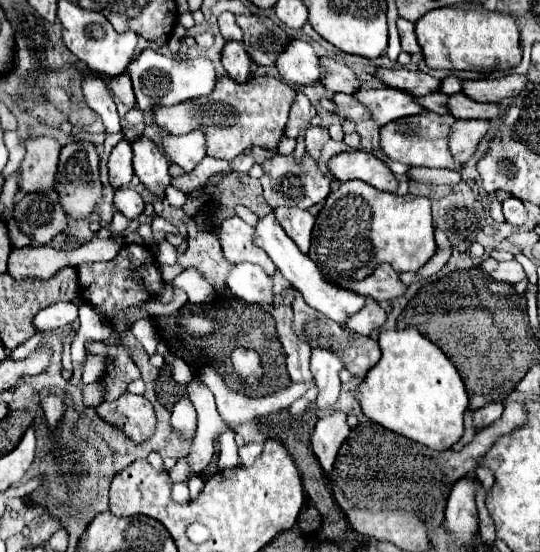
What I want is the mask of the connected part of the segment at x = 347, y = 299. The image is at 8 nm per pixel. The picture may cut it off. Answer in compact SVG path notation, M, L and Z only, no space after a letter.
M270 212L270 214L262 216L262 218L258 218L258 224L254 226L254 242L268 252L270 260L276 264L276 268L282 272L282 276L284 276L298 292L302 292L304 300L306 300L312 308L316 308L318 312L322 312L322 314L326 314L328 318L336 320L338 324L344 326L344 324L346 324L346 318L352 316L352 314L356 314L356 312L364 306L364 296L360 296L360 294L356 294L356 292L352 292L352 290L340 288L340 286L336 286L336 284L332 284L332 282L328 282L328 280L324 278L324 274L320 272L320 268L318 268L306 254L302 254L302 252L298 250L298 246L286 236L286 232L282 230L282 226L280 226L280 222L276 220L274 212Z

